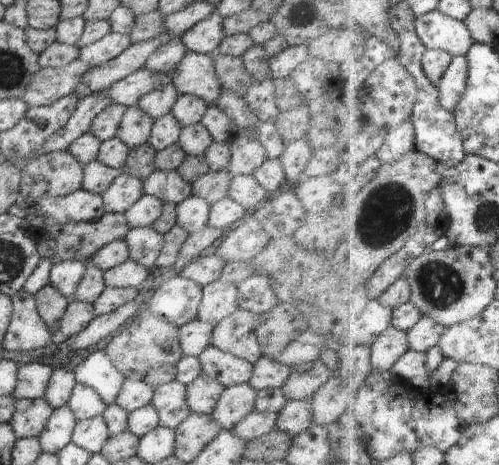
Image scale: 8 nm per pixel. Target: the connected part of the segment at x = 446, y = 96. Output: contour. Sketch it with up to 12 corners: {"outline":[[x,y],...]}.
{"outline":[[468,55],[454,62],[439,84],[439,98],[456,113],[470,81]]}

